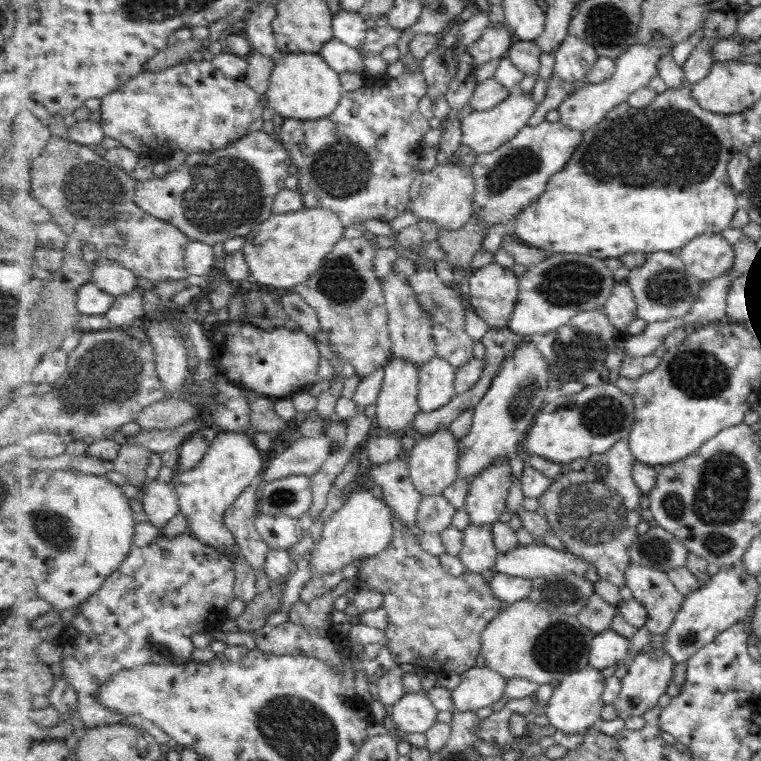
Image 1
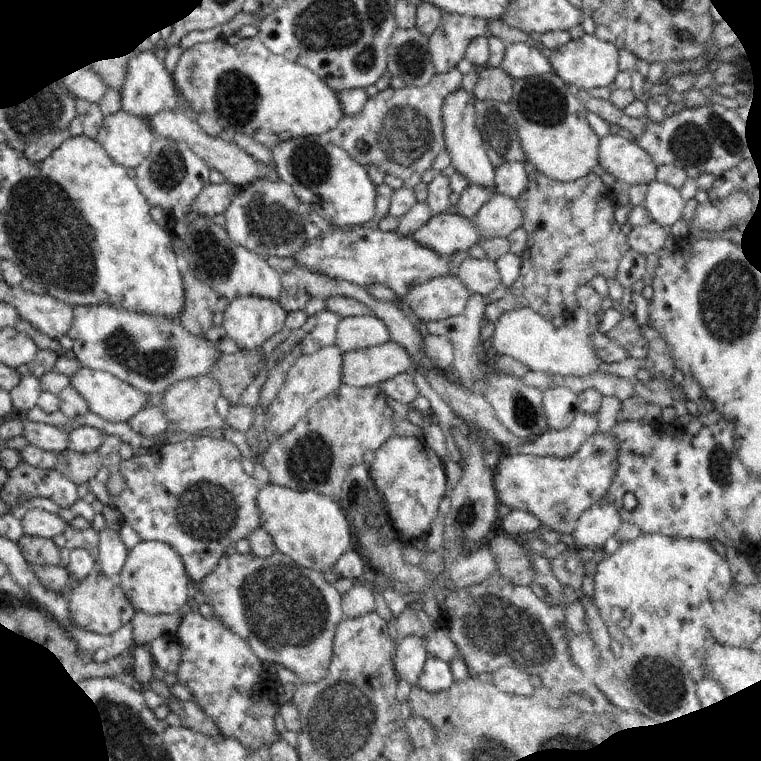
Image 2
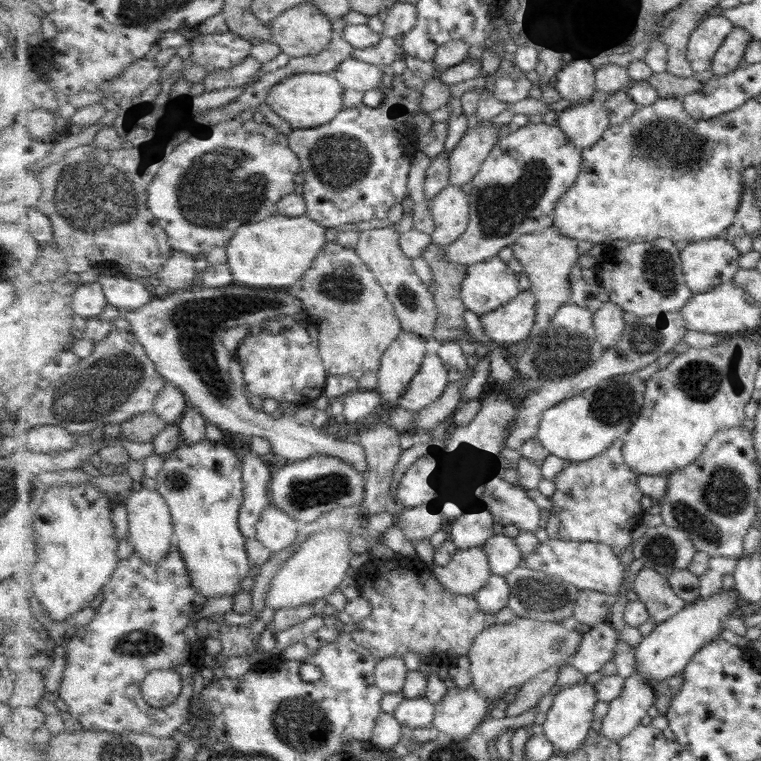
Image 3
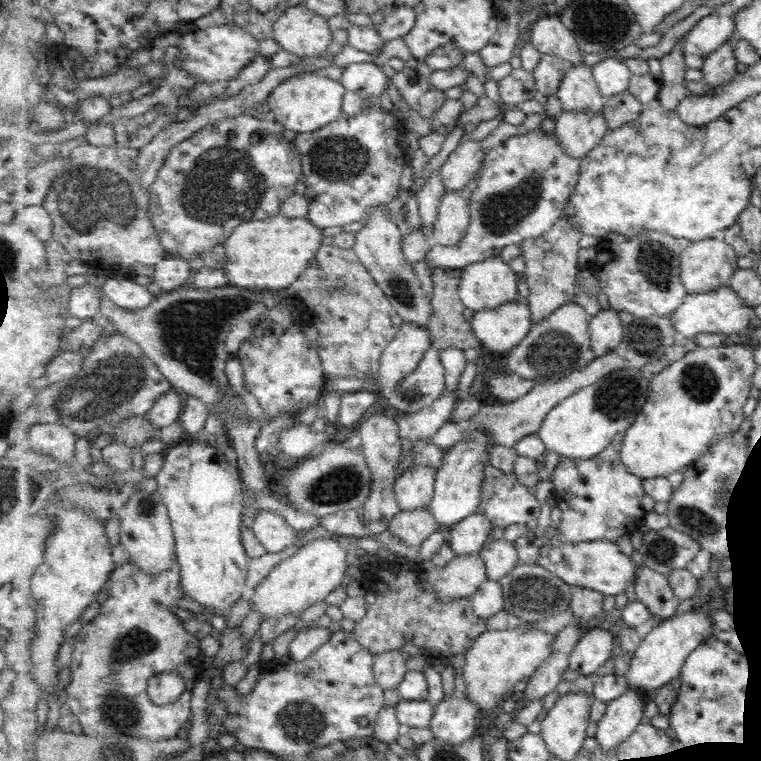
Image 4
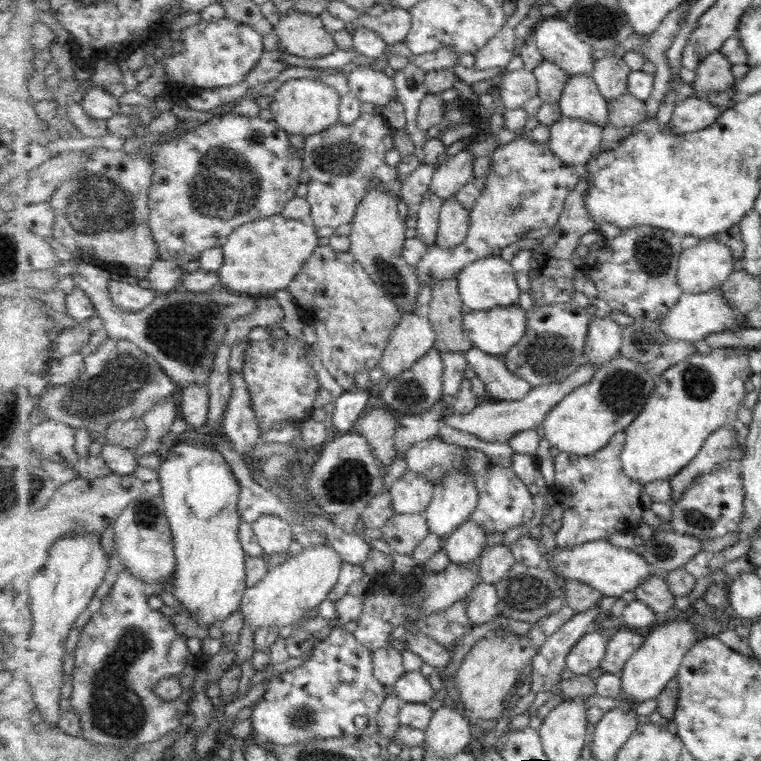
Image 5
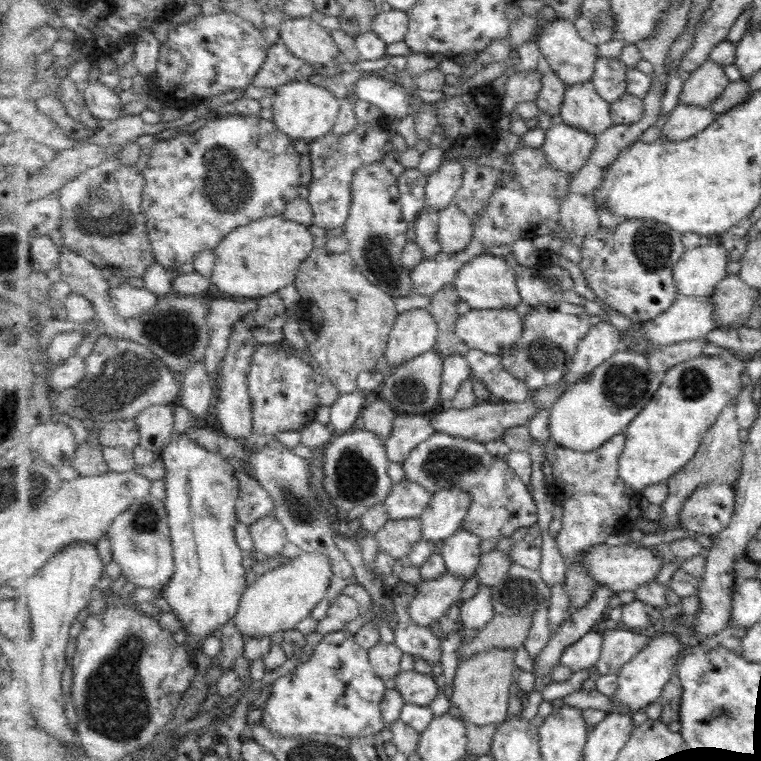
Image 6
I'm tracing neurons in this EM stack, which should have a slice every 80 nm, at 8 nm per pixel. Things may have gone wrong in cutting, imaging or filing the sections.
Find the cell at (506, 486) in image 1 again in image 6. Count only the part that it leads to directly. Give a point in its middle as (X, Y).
(462, 553)

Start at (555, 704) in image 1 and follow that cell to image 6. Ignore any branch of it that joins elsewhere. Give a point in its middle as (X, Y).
(563, 736)

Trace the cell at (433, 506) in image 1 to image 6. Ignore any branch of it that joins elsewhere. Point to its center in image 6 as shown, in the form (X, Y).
(399, 536)

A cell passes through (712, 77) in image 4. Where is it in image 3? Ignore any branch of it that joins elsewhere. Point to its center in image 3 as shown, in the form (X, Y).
(729, 57)

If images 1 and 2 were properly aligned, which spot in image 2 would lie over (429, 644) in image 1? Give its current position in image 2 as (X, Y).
(595, 220)

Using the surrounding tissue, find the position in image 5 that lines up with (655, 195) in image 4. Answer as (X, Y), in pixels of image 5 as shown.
(655, 195)

